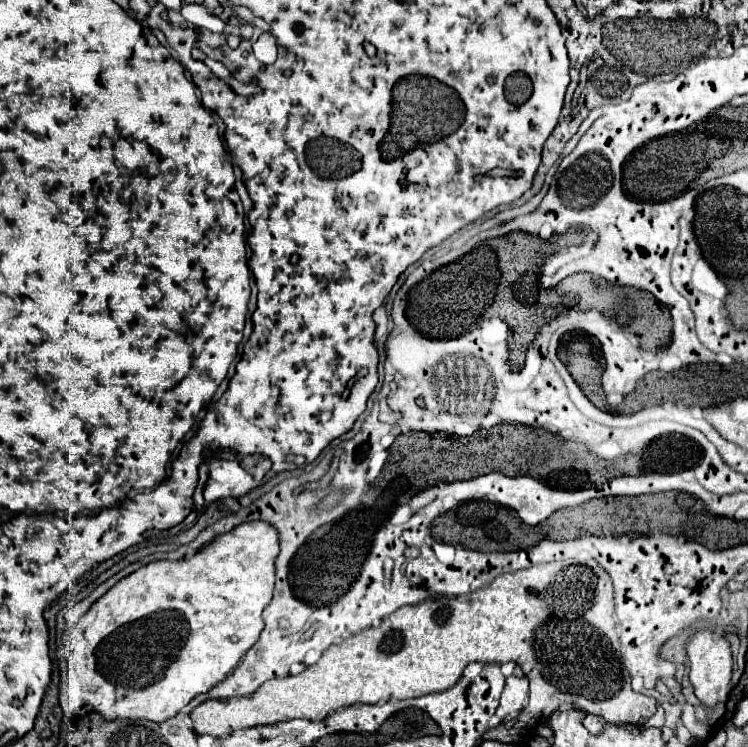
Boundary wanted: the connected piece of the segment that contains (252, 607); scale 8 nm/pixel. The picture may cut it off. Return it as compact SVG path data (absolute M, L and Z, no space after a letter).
M252 520L252 522L242 522L234 530L216 536L206 548L202 548L198 554L194 554L188 560L160 560L160 562L150 562L142 566L140 570L132 572L124 580L120 580L116 586L112 586L100 600L92 604L92 608L82 616L82 620L76 624L74 632L70 632L72 646L70 646L70 658L82 676L84 682L84 700L86 704L92 706L94 712L100 712L106 720L114 718L130 718L130 720L154 720L162 722L178 714L194 696L208 692L212 686L222 682L234 666L240 662L240 658L252 648L252 644L258 640L264 622L262 622L262 610L270 604L272 592L274 592L274 582L276 582L276 556L280 552L280 536L278 530L272 524L266 524L264 520Z

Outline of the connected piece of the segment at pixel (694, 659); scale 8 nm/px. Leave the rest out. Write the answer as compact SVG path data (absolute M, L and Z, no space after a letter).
M702 630L696 632L688 644L688 658L690 658L690 682L694 686L694 694L696 698L708 706L708 708L716 708L718 704L724 704L728 700L728 692L730 692L730 680L732 680L732 652L730 646L724 638L714 638L714 632L710 630Z

